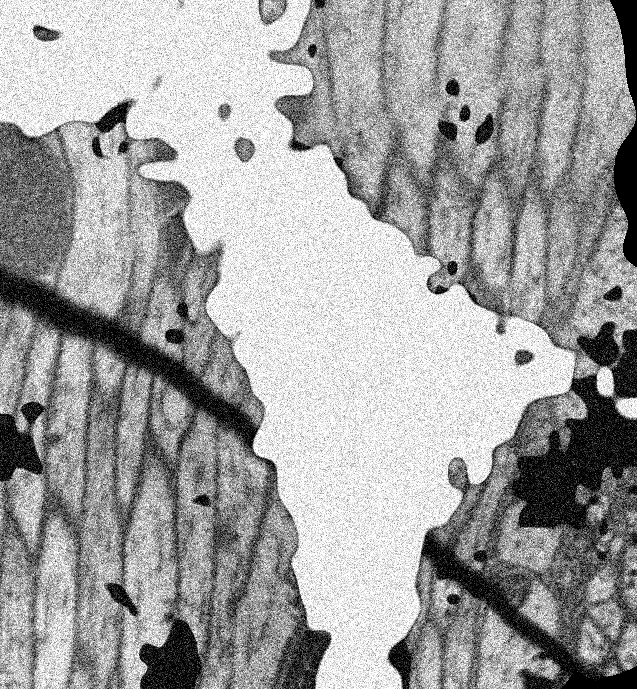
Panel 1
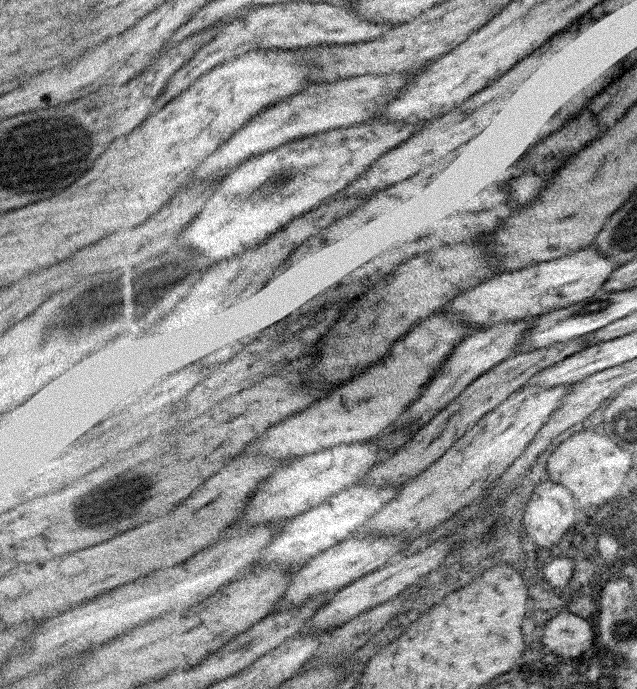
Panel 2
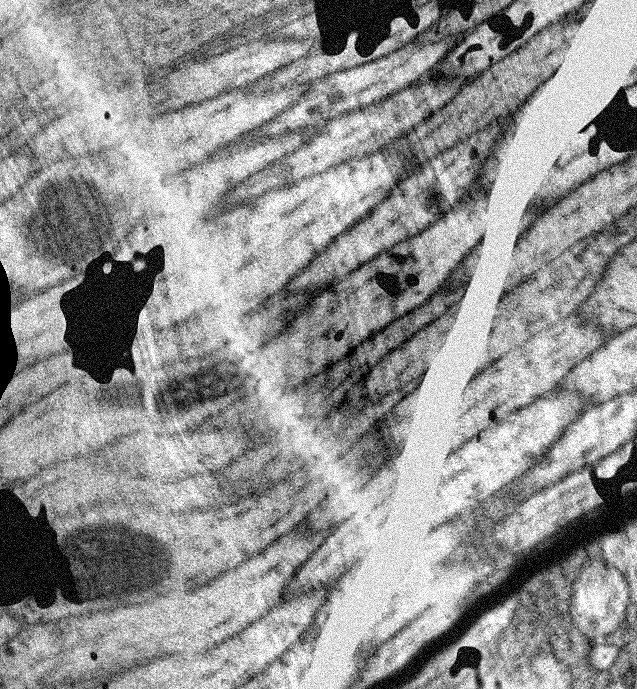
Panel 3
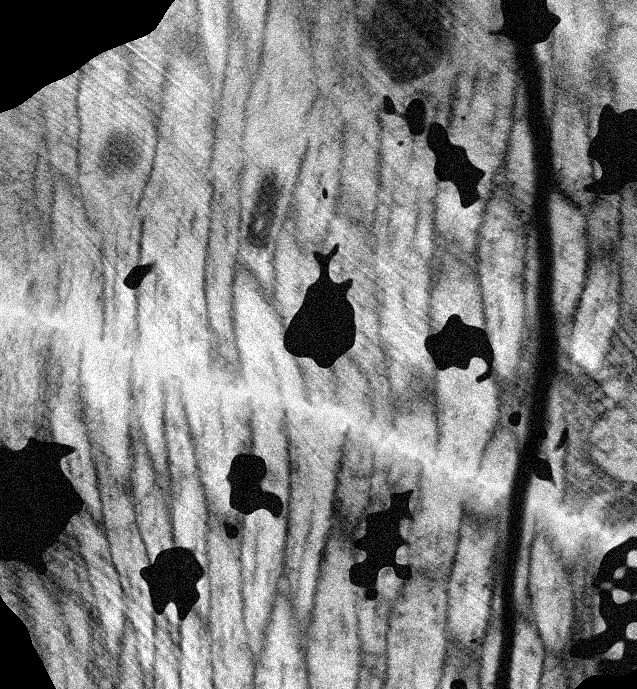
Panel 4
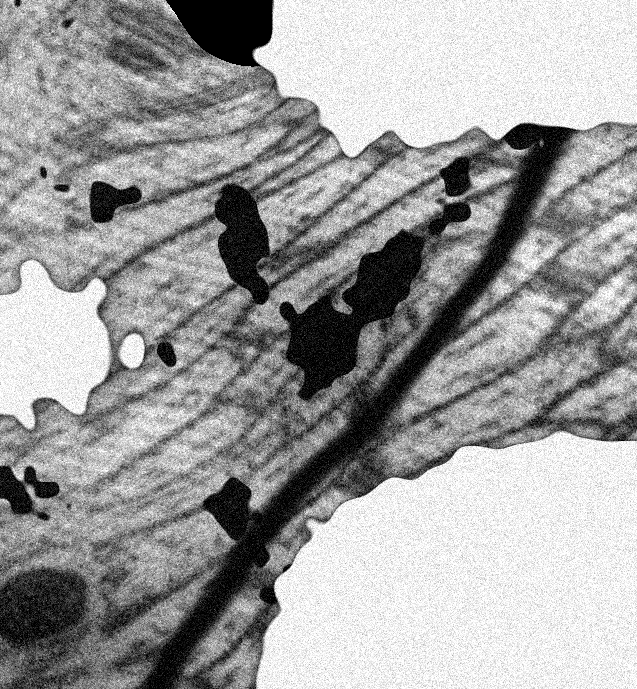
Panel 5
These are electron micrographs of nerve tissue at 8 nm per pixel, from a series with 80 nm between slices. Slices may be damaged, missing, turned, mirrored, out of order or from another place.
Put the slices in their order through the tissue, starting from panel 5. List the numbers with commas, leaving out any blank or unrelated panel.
5, 4, 3, 2, 1

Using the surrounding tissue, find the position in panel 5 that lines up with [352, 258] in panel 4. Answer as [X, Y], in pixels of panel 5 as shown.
[245, 458]

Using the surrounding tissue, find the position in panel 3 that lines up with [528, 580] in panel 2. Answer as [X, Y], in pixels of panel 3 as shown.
[570, 663]

